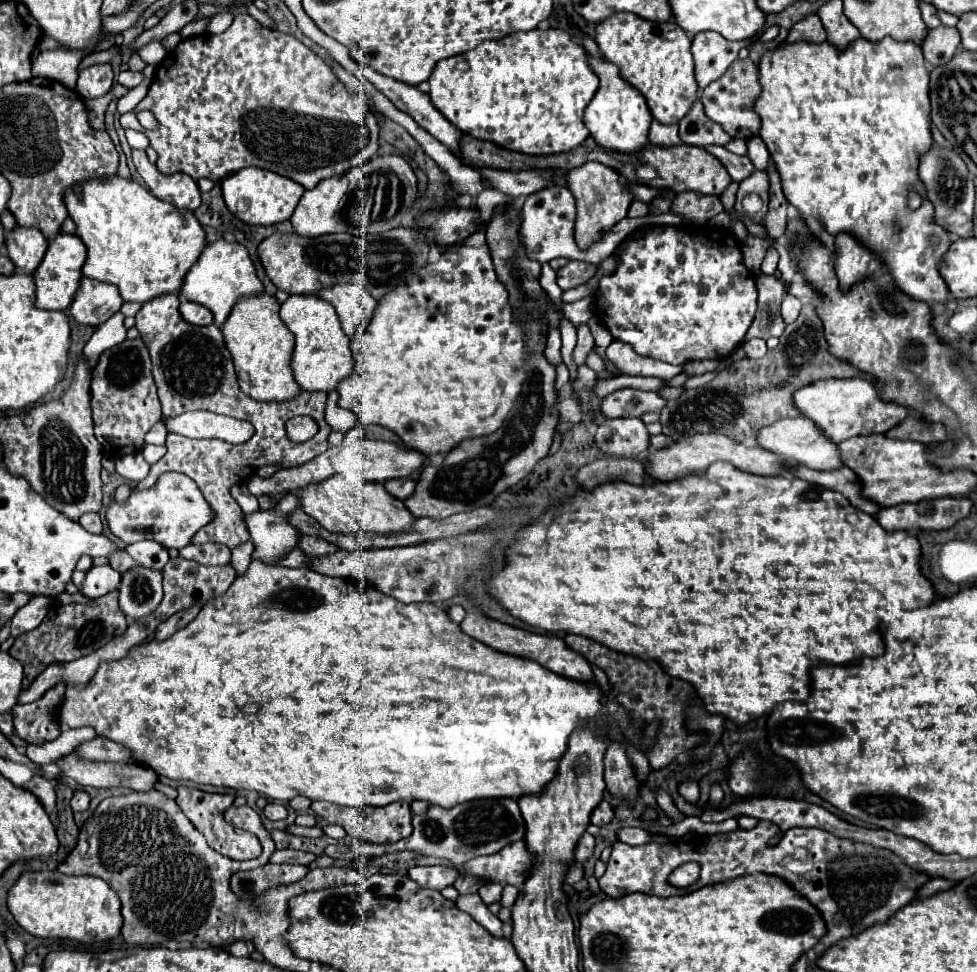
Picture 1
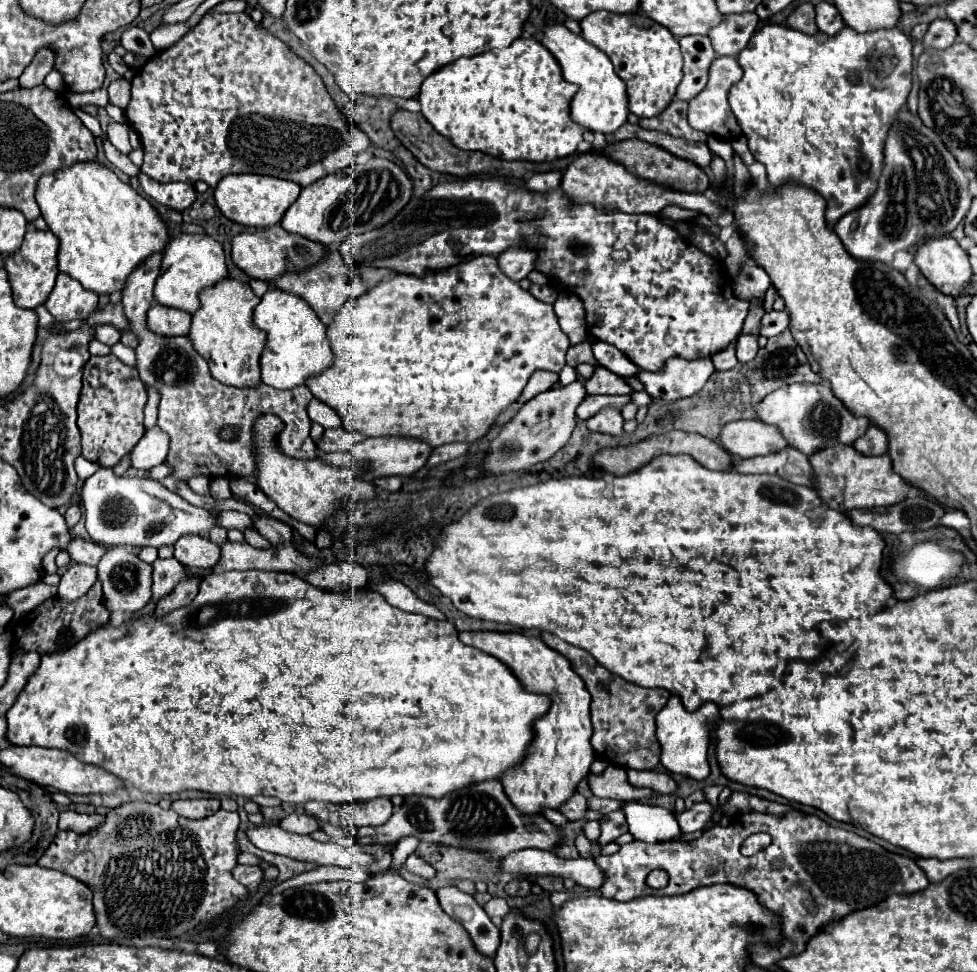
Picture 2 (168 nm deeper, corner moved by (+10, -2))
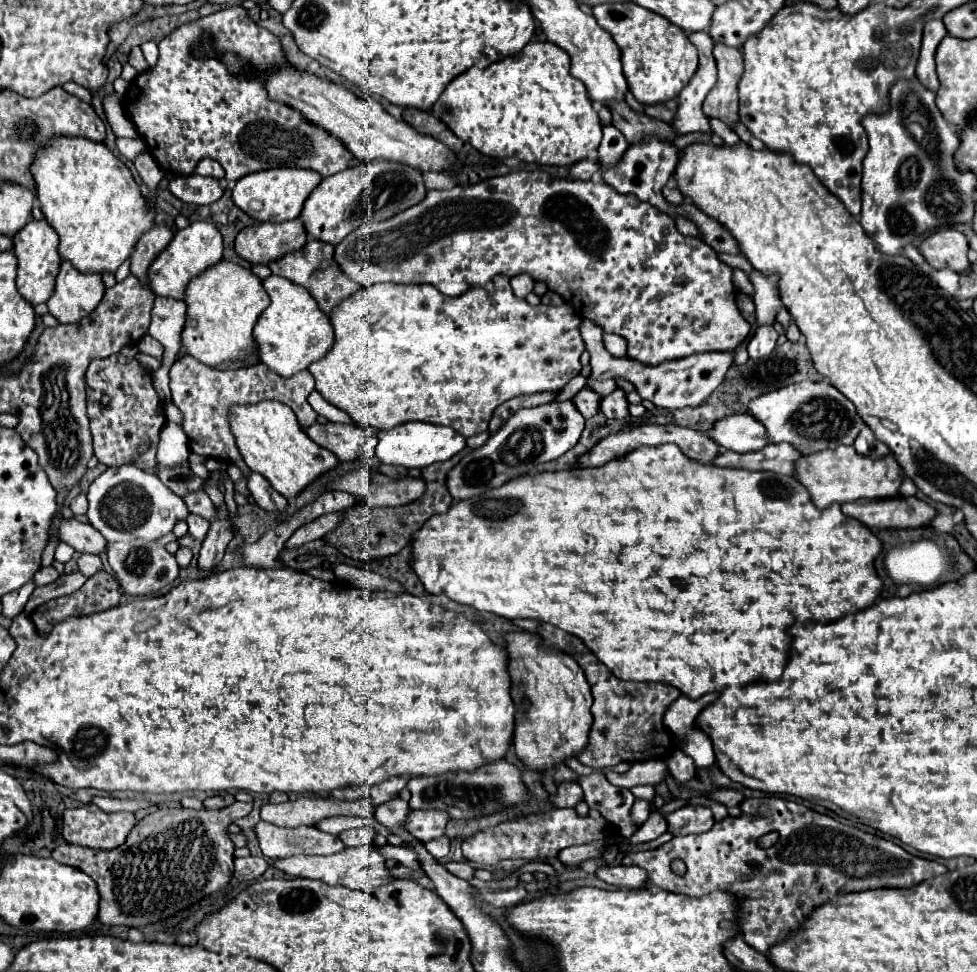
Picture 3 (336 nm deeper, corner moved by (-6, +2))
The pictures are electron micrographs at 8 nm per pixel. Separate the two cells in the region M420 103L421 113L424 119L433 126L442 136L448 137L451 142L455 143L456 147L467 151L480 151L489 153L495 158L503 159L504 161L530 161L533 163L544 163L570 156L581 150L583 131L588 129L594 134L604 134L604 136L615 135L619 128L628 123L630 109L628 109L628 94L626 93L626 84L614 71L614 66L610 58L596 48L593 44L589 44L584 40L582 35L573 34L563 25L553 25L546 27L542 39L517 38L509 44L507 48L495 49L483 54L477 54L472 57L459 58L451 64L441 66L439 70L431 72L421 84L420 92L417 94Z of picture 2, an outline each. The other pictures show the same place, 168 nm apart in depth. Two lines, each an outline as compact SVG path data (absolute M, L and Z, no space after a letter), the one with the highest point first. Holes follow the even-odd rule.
M563 25L546 27L540 40L560 63L562 77L579 86L570 104L571 120L578 123L583 130L588 129L594 134L615 135L619 128L628 123L630 109L626 84L614 71L610 58L602 50L586 42L582 35L573 34Z
M517 38L507 48L472 57L459 58L431 72L421 84L417 98L424 119L456 147L489 153L504 161L544 163L570 156L581 150L583 129L571 120L572 98L579 86L562 77L562 68L541 40Z

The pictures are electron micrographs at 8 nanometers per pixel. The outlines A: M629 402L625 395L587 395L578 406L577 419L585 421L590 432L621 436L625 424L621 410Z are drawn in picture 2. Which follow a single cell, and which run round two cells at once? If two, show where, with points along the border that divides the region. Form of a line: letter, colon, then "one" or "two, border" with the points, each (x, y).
A: two, border (620, 411), (615, 408), (604, 408), (585, 421)

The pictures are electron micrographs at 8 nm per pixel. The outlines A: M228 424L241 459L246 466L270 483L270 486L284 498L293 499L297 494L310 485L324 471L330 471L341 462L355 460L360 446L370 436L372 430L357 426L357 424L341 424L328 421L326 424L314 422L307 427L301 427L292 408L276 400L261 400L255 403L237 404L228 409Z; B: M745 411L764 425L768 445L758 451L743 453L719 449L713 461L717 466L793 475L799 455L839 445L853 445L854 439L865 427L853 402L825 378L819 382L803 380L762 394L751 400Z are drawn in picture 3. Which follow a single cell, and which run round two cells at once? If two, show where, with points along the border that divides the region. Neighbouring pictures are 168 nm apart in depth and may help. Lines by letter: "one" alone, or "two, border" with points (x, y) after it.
A: two, border (301, 427), (301, 431), (310, 440), (327, 449), (339, 462)
B: two, border (768, 443), (789, 443), (799, 454)

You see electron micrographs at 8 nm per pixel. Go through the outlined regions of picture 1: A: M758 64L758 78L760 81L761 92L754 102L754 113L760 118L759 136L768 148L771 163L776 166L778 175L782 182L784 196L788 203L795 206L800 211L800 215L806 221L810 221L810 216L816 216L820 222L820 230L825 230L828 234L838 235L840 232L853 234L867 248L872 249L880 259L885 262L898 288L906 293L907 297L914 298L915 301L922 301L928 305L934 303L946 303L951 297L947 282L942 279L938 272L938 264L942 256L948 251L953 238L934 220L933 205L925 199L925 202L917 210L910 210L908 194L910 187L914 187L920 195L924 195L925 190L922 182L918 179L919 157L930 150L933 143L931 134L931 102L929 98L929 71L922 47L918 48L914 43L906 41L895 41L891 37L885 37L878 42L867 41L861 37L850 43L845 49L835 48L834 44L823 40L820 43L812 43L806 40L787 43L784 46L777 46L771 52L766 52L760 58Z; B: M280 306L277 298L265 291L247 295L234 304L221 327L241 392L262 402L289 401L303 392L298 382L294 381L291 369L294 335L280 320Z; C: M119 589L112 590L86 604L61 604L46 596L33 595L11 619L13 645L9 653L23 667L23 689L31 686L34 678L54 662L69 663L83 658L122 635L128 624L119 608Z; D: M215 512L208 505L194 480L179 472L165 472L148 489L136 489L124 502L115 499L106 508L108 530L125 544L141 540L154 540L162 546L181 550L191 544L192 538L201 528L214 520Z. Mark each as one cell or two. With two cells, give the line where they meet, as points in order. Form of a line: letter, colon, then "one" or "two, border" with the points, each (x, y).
A: one
B: one
C: two, border (52, 600), (45, 616), (37, 625), (12, 638)
D: one

